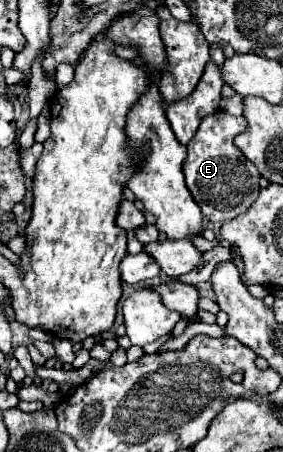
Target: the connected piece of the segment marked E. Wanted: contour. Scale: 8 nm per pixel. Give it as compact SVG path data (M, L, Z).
M218 110L210 116L206 116L196 132L196 136L188 142L188 156L184 160L184 176L186 186L194 198L194 202L202 208L202 214L208 220L232 220L246 212L260 194L260 174L258 168L234 146L234 136L238 136L242 130L246 130L246 118L244 116L232 116L224 110Z

